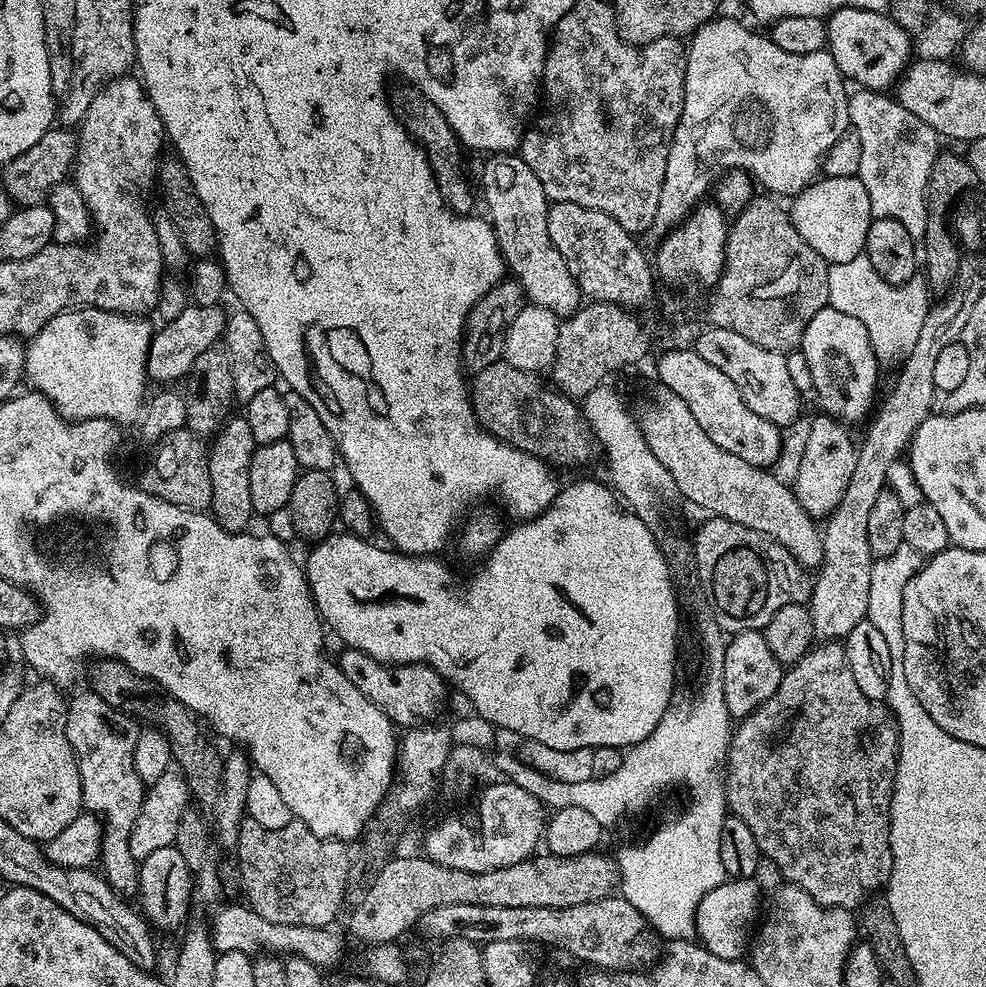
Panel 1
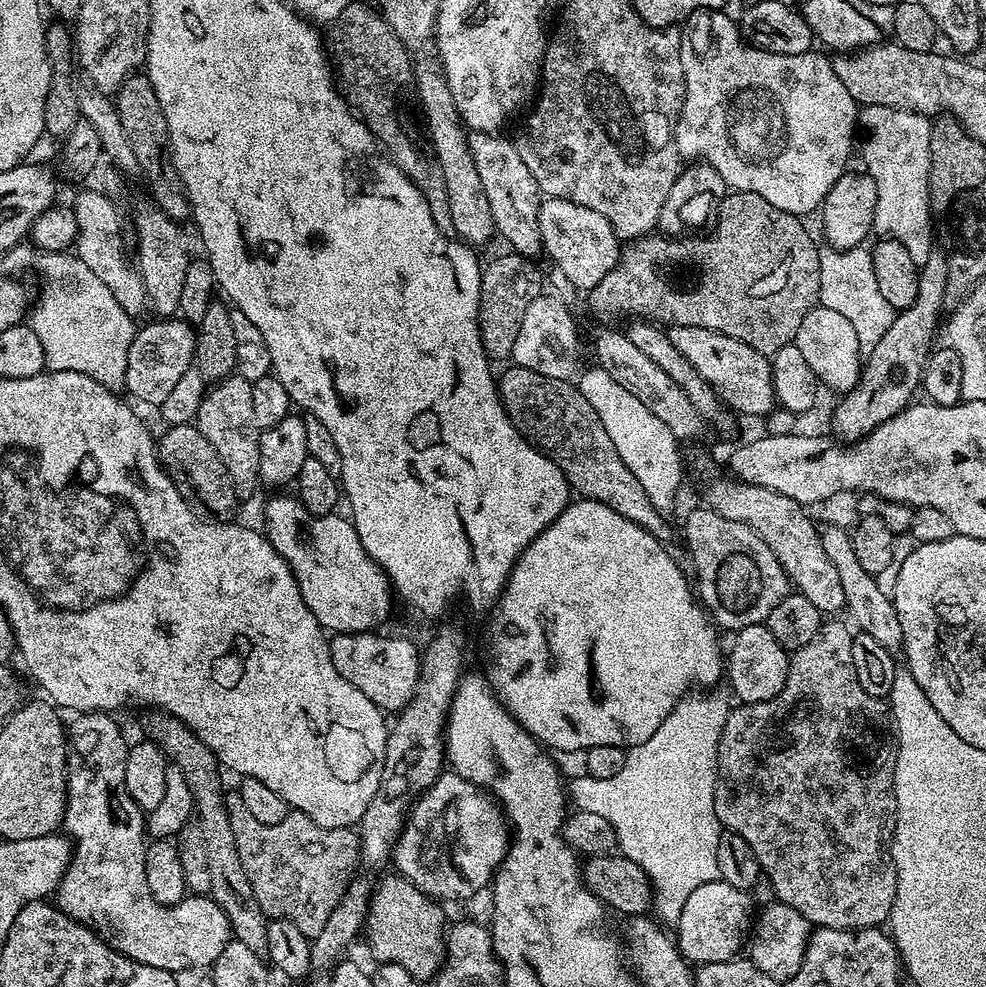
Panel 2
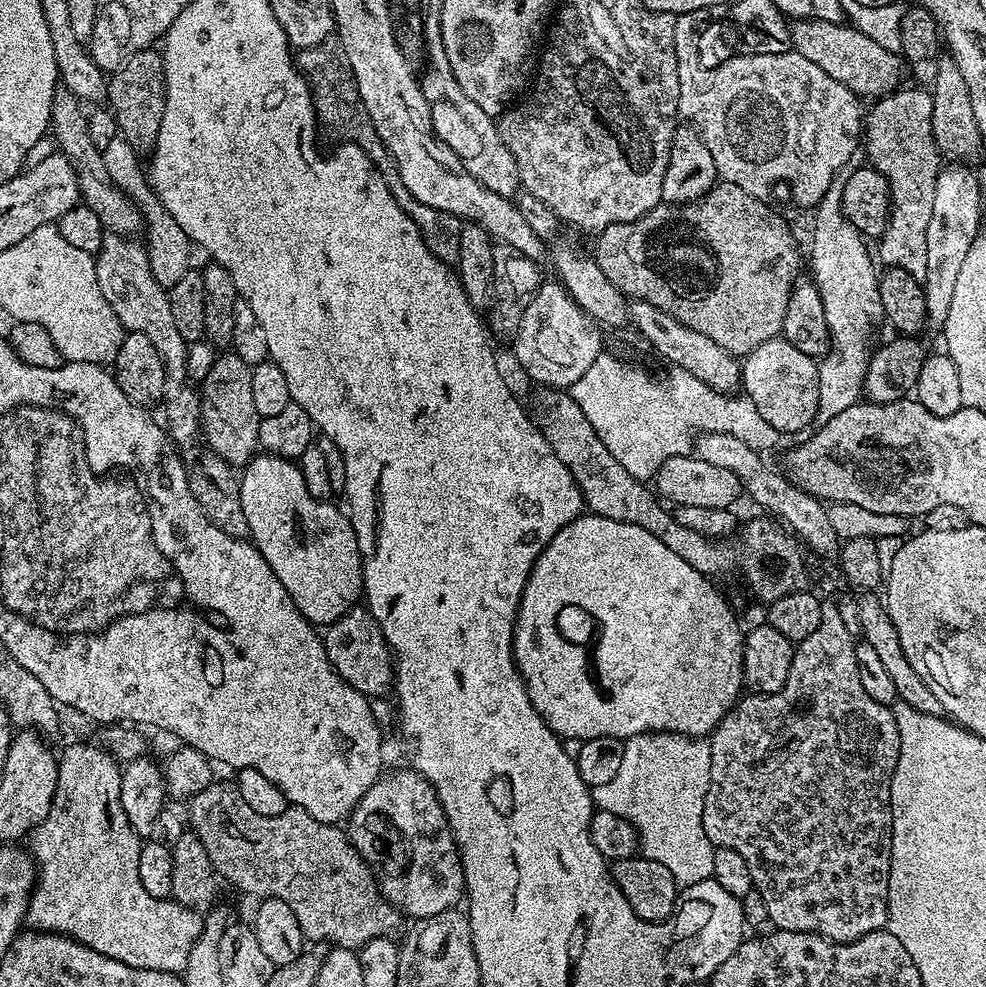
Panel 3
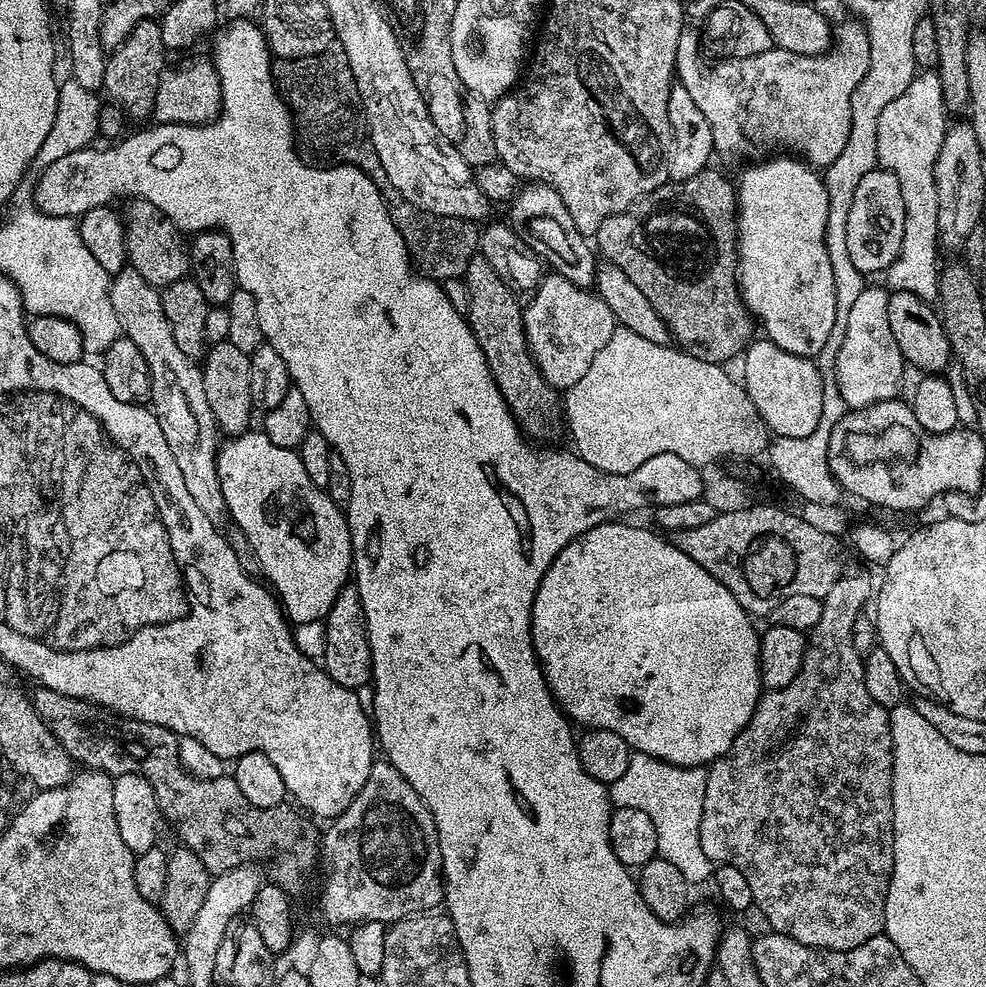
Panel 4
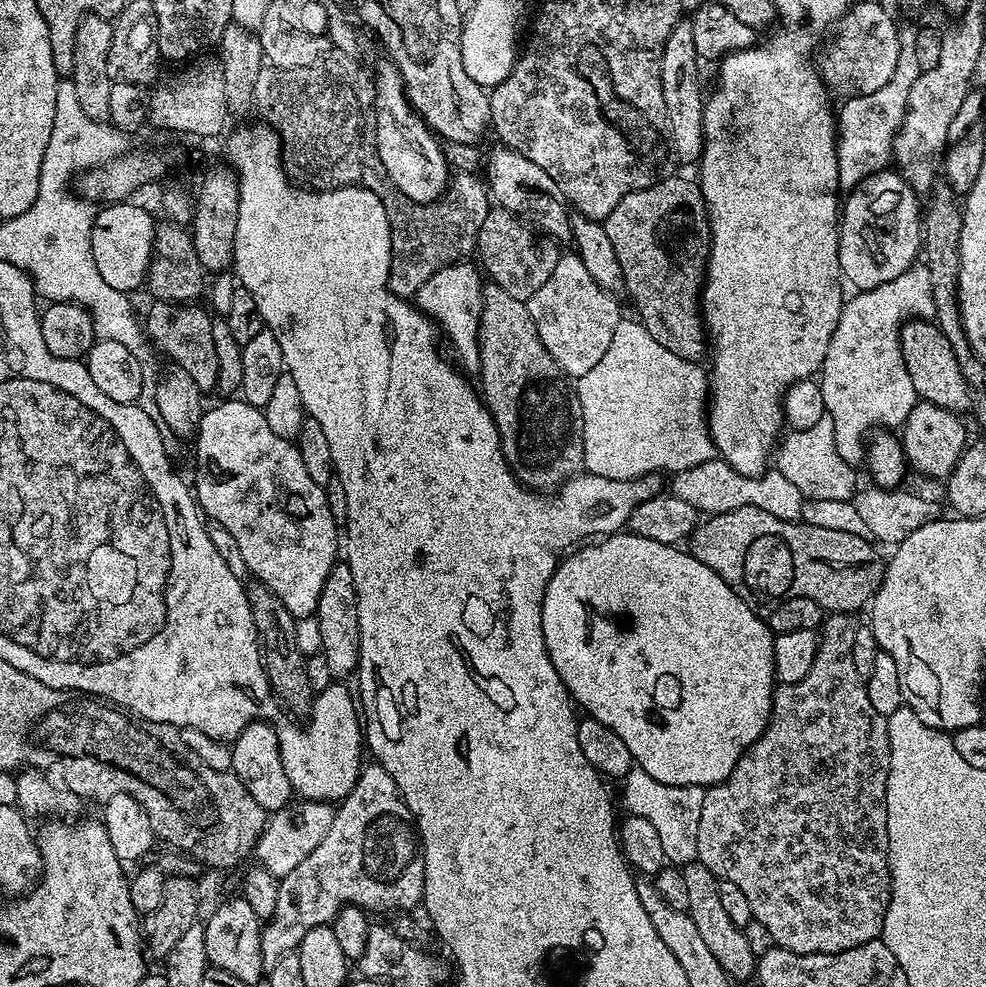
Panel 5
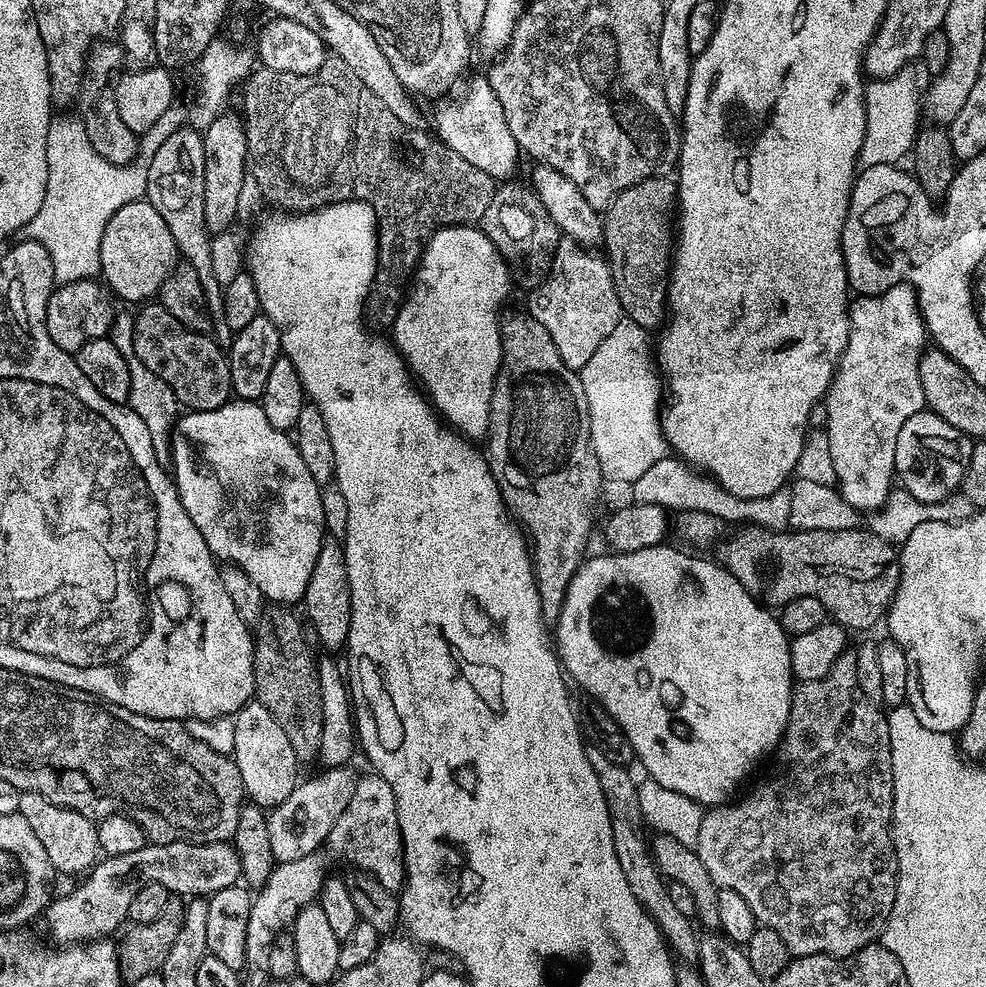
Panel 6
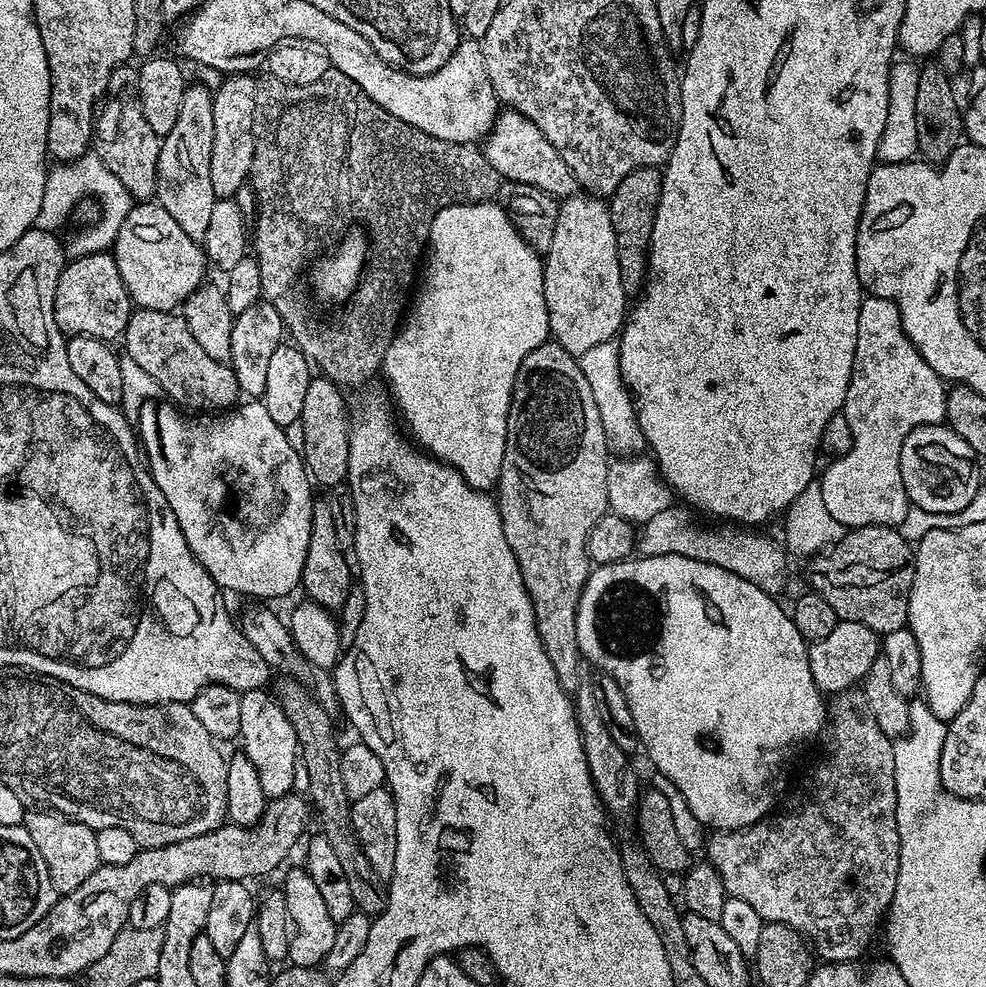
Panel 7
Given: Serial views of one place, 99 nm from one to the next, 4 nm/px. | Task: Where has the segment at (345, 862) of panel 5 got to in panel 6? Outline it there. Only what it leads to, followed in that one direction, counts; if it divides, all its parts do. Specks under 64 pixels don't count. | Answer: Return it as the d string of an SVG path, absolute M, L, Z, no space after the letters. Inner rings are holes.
M367 774L355 781L354 794L350 802L346 802L346 810L342 810L342 818L334 822L334 830L330 830L326 844L340 856L345 856L352 864L361 868L361 873L377 880L390 891L399 893L405 882L404 874L404 839L398 826L396 799L390 782L380 776ZM311 852L306 858L298 858L294 862L277 863L270 878L253 895L250 922L246 922L246 965L249 969L265 971L268 947L274 934L283 933L296 921L297 914L319 897L320 887L326 879L322 857L320 852Z

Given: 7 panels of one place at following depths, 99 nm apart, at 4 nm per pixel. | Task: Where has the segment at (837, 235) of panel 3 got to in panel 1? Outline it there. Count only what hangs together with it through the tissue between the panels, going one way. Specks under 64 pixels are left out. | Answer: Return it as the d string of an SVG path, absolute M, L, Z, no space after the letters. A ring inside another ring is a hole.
M861 254L858 258L850 258L850 262L831 265L828 270L828 281L829 305L834 310L842 310L842 314L850 314L850 318L858 318L858 322L866 326L866 334L870 334L870 346L881 365L892 363L895 365L897 361L907 356L910 350L914 350L914 342L918 342L918 333L922 331L922 322L926 322L926 314L930 307L930 299L928 300L930 289L923 279L910 279L903 286L886 282L878 278L874 266L870 266L870 258Z

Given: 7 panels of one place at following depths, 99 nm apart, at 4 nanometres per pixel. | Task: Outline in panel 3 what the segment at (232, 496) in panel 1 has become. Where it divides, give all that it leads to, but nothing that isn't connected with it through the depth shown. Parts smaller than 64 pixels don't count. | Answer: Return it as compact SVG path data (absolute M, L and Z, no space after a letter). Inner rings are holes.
M226 352L217 355L210 373L200 384L200 421L203 439L206 438L211 453L219 456L233 468L242 468L257 455L259 449L258 426L262 418L255 409L252 378L251 365L243 362L235 353Z

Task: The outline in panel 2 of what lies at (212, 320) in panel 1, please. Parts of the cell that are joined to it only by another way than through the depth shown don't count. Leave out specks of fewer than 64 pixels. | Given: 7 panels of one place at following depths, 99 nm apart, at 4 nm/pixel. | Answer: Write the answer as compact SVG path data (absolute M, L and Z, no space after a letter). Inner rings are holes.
M160 318L157 324L137 327L134 342L130 344L130 354L126 354L126 374L123 387L133 396L133 401L158 406L166 402L170 389L186 370L193 367L196 359L197 329L183 318Z

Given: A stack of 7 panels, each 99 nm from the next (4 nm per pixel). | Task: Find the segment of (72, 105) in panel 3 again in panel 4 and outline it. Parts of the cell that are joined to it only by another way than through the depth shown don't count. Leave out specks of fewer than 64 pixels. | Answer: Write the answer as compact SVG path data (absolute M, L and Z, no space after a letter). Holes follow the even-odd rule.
M139 198L131 202L133 204L129 206L128 213L125 211L122 216L128 250L127 263L138 270L138 274L142 274L142 278L146 278L150 286L161 290L185 279L190 272L190 248L176 223L166 218L166 214L162 214L162 210L154 206L154 202Z

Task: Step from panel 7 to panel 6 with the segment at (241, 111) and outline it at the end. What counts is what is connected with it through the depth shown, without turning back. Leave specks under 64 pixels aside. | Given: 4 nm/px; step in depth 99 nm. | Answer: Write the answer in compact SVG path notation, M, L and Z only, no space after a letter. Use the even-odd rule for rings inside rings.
M223 114L202 132L205 150L205 226L209 233L227 232L236 220L240 195L244 192L244 176L249 175L248 143L244 121L239 115Z

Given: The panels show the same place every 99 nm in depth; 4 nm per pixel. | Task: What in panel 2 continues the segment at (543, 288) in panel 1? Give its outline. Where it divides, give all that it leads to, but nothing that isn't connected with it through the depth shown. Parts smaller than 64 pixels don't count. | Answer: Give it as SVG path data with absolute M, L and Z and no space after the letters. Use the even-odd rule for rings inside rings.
M472 132L468 137L470 154L474 154L474 166L478 166L478 175L482 177L482 187L486 189L486 198L490 201L490 214L496 223L496 232L504 235L504 240L509 244L511 251L517 256L536 258L541 255L542 247L539 234L539 206L542 199L540 188L534 182L534 174L526 170L526 162L522 162L522 154L518 154L515 143L508 140L504 134L491 132Z

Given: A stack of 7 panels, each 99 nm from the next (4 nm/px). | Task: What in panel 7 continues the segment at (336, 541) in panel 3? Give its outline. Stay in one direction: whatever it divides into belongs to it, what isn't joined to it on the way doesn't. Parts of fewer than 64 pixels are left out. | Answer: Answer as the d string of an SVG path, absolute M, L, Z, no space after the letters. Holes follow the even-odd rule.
M164 402L157 412L152 409L152 406L144 406L139 409L139 412L141 411L140 420L144 425L138 428L138 436L142 441L142 448L146 453L146 460L150 465L154 482L158 482L158 490L162 490L166 502L170 502L170 510L174 510L192 553L198 558L198 562L202 562L202 566L208 571L210 578L214 578L214 582L221 590L228 591L229 588L232 592L242 592L246 596L252 596L248 598L263 598L265 601L272 602L275 596L288 596L295 588L297 591L301 587L302 570L306 566L306 550L310 550L314 484L309 477L308 469L304 466L301 449L297 445L295 448L291 438L288 437L289 433L280 428L278 422L274 422L274 418L270 418L266 406L262 402L244 403L223 414L212 414L207 418L192 418L196 420L183 420L179 416L181 413L168 402Z

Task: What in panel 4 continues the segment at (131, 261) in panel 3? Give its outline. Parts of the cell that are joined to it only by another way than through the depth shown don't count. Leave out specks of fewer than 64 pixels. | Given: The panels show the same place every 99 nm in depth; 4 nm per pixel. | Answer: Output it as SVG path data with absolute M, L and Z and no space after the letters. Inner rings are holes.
M125 266L121 272L115 273L108 285L108 293L114 314L118 314L121 333L142 350L146 366L150 366L150 407L156 413L158 426L162 426L162 434L166 434L166 446L170 446L170 454L174 454L178 470L182 470L186 491L217 530L227 529L230 517L216 469L218 429L203 385L203 367L199 363L196 365L192 361L195 359L178 346L174 330L162 310L161 289L150 286L138 270Z

